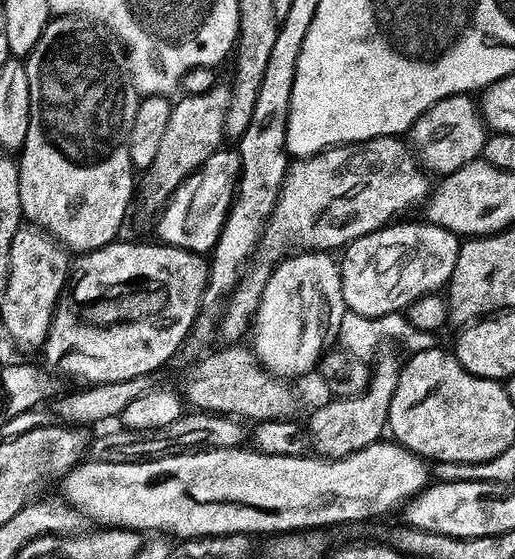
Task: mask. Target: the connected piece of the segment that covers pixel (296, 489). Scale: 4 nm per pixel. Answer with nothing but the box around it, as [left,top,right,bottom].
[63,443,430,539]

